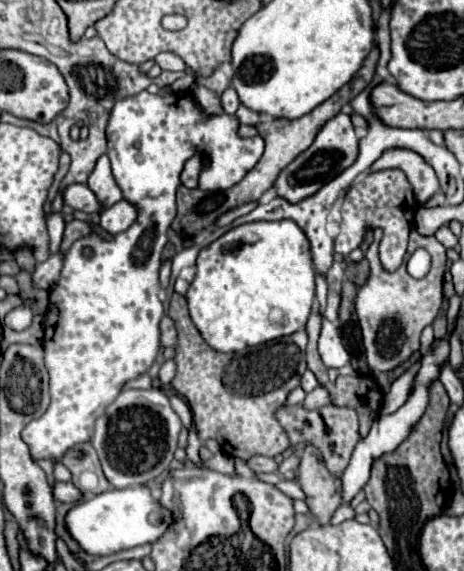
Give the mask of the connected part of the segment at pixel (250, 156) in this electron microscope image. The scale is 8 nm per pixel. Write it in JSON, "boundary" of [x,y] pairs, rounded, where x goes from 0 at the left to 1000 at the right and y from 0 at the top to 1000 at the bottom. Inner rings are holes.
{"boundary":[[[310,158],[254,175],[228,235],[250,322],[267,347],[297,364],[297,382],[241,420],[194,406],[164,420],[138,448],[129,490],[108,508],[91,592],[112,704],[99,725],[69,736],[47,757],[73,806],[112,802],[125,809],[155,778],[194,771],[203,736],[241,708],[263,673],[328,641],[345,613],[341,567],[353,553],[353,536],[341,522],[341,469],[349,434],[362,424],[362,396],[381,375],[379,338],[397,284],[414,270],[453,277],[453,294],[433,298],[427,329],[463,336],[513,322],[569,266],[560,238],[513,238],[509,203],[444,203],[409,161],[332,168]],[[185,431],[203,434],[198,452],[177,445]]]}

